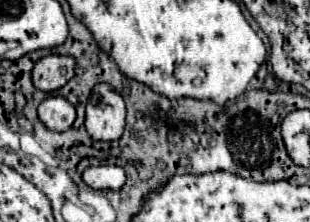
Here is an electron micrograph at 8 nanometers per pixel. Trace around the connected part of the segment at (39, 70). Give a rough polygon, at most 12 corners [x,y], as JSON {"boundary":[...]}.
{"boundary":[[46,55],[34,65],[40,91],[56,91],[74,77],[74,57]]}

